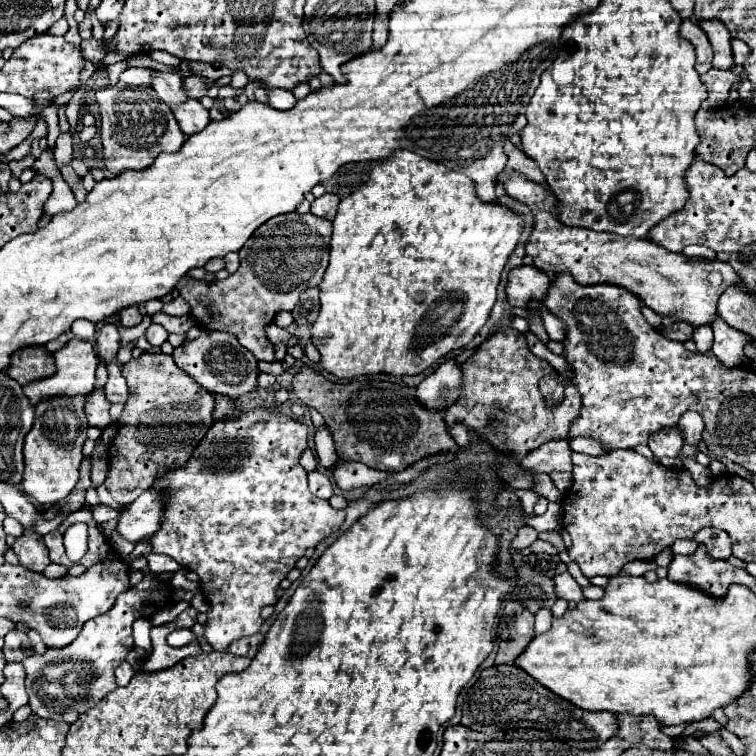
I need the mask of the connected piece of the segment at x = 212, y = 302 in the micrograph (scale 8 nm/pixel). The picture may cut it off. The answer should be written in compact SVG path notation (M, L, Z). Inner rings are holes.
M295 211L285 213L283 217L273 217L271 221L267 221L267 225L263 225L263 229L257 229L255 237L251 237L251 241L247 241L247 245L243 245L243 249L239 251L241 265L235 271L235 275L229 275L225 281L213 281L211 285L199 283L199 281L185 283L185 279L183 279L179 283L179 293L183 299L189 301L193 317L205 329L229 331L259 361L275 361L273 345L265 337L265 325L269 325L279 311L291 311L297 305L301 291L305 291L309 287L317 287L321 283L321 277L329 265L329 239L331 239L331 221L329 219L321 219L311 213L297 215Z

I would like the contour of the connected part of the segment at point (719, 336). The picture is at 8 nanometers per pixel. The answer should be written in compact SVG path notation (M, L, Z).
M721 317L715 319L713 323L713 355L717 355L719 361L725 361L725 367L743 367L745 365L745 353L743 347L753 343L755 339L751 335L745 335L733 327L729 327Z

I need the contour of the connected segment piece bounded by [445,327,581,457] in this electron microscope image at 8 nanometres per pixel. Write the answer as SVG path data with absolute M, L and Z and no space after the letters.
M501 327L495 333L491 333L479 345L477 353L471 359L467 359L467 363L463 363L463 397L457 401L457 405L453 405L445 413L445 423L449 427L455 425L455 423L463 423L471 431L475 431L477 435L487 439L497 451L511 453L515 457L525 457L529 451L541 447L547 441L569 439L571 423L579 417L581 397L579 397L579 391L573 385L567 385L565 387L565 399L561 401L561 405L557 405L555 409L549 409L545 405L541 393L539 393L539 379L543 379L547 375L555 375L555 373L557 371L547 361L535 357L529 351L523 333L517 333L511 327Z

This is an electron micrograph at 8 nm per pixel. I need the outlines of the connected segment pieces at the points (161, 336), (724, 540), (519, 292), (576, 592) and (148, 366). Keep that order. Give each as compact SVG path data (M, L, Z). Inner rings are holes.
M151 325L147 331L145 331L145 337L147 337L147 341L151 343L151 345L155 345L155 347L161 347L165 341L167 341L167 331L161 327L161 325Z
M701 529L695 535L695 541L699 545L705 545L709 557L713 557L713 559L729 559L731 557L731 539L721 529Z
M515 267L509 271L509 281L507 281L507 301L513 307L527 307L531 299L543 299L547 289L549 289L549 275L535 267Z
M565 571L565 573L559 573L555 577L555 595L561 597L561 599L567 599L567 601L581 601L585 599L583 593L581 593L581 587L575 583L575 579Z
M143 353L137 359L131 359L129 363L125 363L121 371L131 391L117 423L119 425L117 435L109 445L109 477L105 481L105 487L117 503L129 505L131 501L135 501L139 493L147 491L157 477L165 475L169 469L179 469L189 461L195 445L205 437L205 433L213 425L211 413L213 413L215 401L209 391L205 391L199 383L187 377L187 373L179 371L171 355Z

